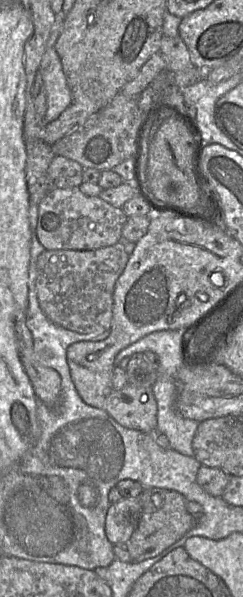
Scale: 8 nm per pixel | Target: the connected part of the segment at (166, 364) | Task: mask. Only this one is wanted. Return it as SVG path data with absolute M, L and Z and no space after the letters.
M183 329L150 333L121 350L115 357L114 365L118 366L121 360L134 353L152 351L159 357L159 374L176 378L181 363L188 360L184 351L185 339L181 339L182 334Z

